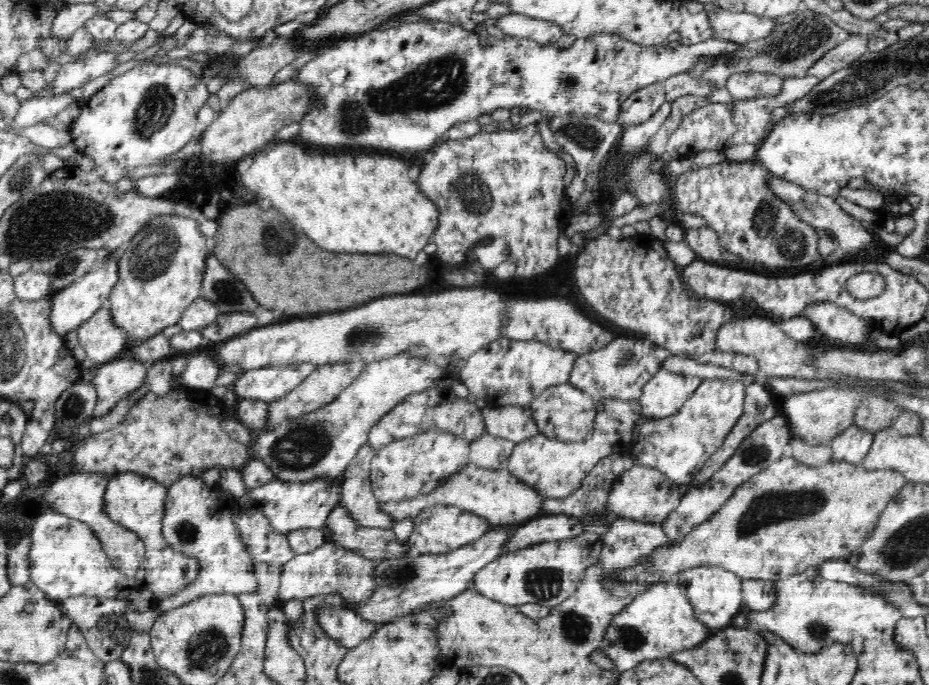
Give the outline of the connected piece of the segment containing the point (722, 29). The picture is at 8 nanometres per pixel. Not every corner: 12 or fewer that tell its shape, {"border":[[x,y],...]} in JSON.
{"border":[[716,8],[713,38],[742,44],[767,37],[772,18]]}

